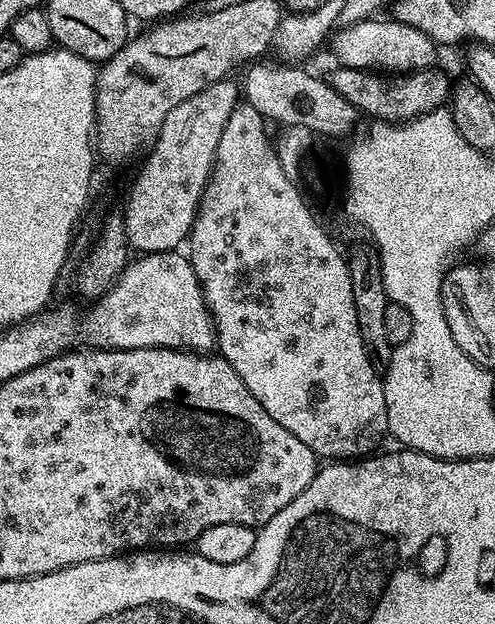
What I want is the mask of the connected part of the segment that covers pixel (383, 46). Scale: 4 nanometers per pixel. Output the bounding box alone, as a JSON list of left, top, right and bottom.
[333,20,436,75]

